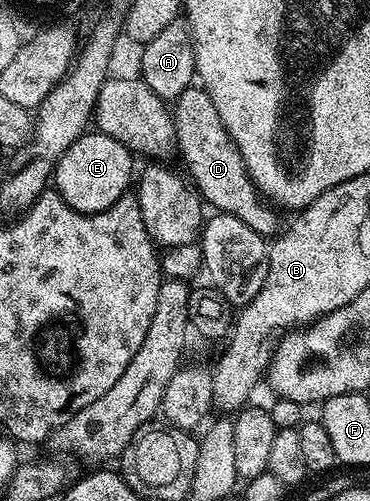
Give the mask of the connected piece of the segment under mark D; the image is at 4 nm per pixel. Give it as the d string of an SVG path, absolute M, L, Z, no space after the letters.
M194 84L188 86L176 98L175 103L172 105L171 113L173 116L173 127L177 133L175 139L176 153L178 155L181 153L181 158L185 161L186 166L184 166L184 169L187 171L188 177L202 199L208 205L210 202L214 206L212 208L214 211L230 214L231 216L239 216L239 220L243 220L243 224L247 224L247 228L251 228L263 236L276 235L279 230L279 227L277 228L278 211L268 201L263 200L262 195L257 189L257 185L251 180L249 170L245 167L243 156L239 152L239 148L231 140L231 136L227 132L223 120L219 118L219 111L215 108L215 104L211 100L209 93L200 85Z

